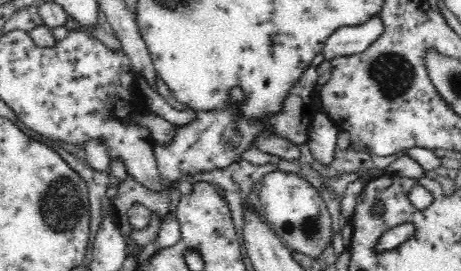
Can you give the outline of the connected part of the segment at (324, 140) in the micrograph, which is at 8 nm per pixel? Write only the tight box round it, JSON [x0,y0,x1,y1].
[308,112,339,165]

